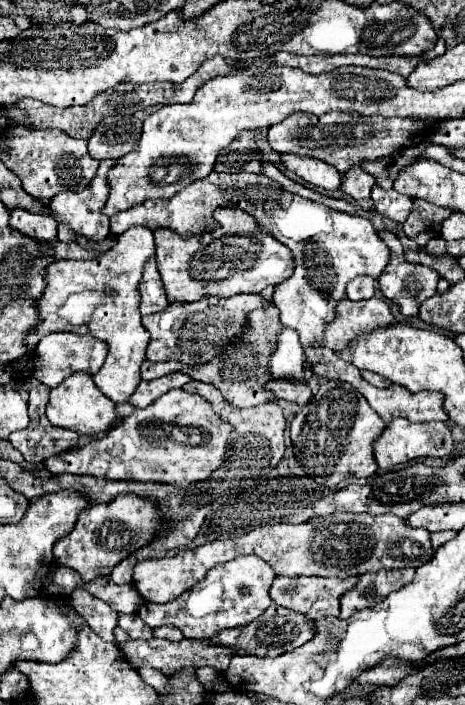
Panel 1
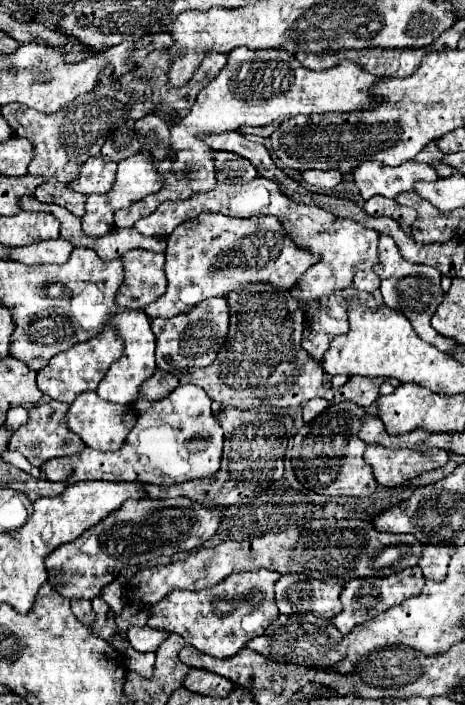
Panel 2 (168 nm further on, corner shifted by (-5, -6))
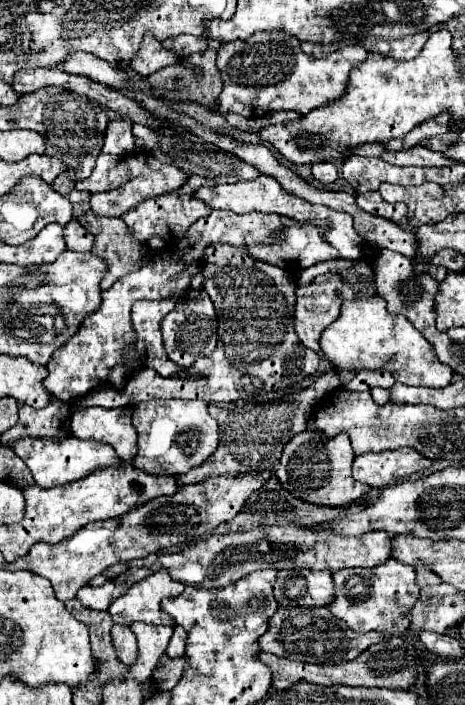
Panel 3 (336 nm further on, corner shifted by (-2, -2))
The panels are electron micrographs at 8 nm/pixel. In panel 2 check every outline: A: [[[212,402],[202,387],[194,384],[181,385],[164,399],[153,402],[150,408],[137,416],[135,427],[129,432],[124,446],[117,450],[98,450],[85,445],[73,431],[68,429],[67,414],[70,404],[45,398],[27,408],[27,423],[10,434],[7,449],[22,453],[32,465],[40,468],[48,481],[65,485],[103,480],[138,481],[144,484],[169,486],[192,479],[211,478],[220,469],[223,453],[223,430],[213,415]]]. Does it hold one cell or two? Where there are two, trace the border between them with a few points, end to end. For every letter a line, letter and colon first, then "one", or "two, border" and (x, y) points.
A: two, border (87, 446), (73, 454), (48, 459), (39, 467)

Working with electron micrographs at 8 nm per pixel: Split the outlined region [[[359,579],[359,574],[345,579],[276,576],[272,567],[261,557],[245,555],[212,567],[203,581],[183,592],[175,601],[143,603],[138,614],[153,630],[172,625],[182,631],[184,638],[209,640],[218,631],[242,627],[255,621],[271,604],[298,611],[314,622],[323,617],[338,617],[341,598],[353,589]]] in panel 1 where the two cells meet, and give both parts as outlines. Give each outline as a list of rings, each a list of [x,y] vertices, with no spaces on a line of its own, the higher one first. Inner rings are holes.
[[[237,557],[212,567],[203,581],[183,592],[175,601],[162,604],[145,602],[138,614],[153,630],[172,625],[182,631],[184,638],[209,640],[218,631],[248,625],[274,604],[269,588],[275,577],[275,571],[261,557]]]
[[[276,576],[273,579],[269,595],[274,604],[292,611],[298,611],[311,621],[319,620],[323,617],[338,617],[340,614],[340,601],[343,595],[353,589],[359,582],[360,576],[341,578],[327,578],[318,576],[284,577]]]

